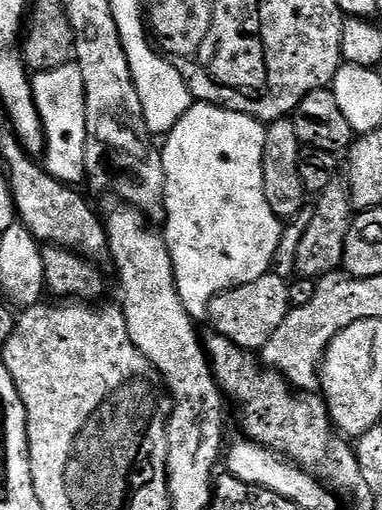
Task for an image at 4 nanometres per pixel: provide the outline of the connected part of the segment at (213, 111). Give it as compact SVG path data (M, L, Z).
M198 101L192 102L189 110L183 114L181 119L177 121L177 125L173 125L173 129L167 132L162 140L161 154L163 157L163 205L162 214L167 214L167 220L161 226L161 234L164 242L167 243L167 252L171 258L173 273L175 274L175 289L187 314L192 320L202 320L207 313L207 306L221 293L231 291L235 287L245 285L249 281L257 281L263 275L268 274L271 258L275 255L275 250L279 247L279 238L283 235L284 224L275 216L273 209L269 209L269 205L265 201L265 189L263 188L263 166L261 165L261 157L265 149L265 133L266 126L254 119L252 115L245 113L237 113L230 111L224 107L217 105L209 105Z

